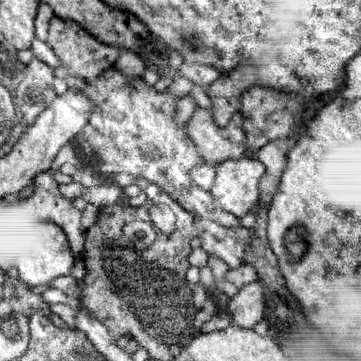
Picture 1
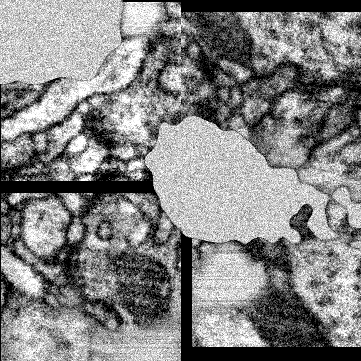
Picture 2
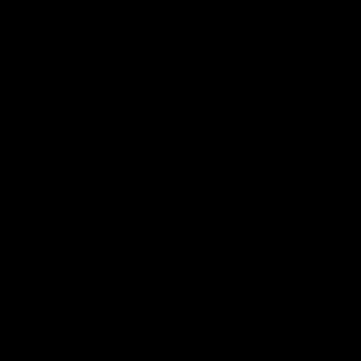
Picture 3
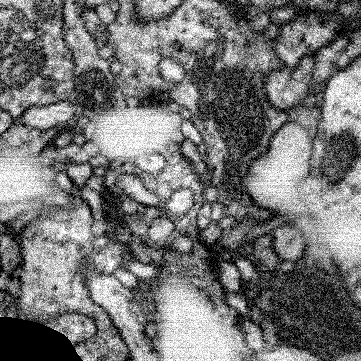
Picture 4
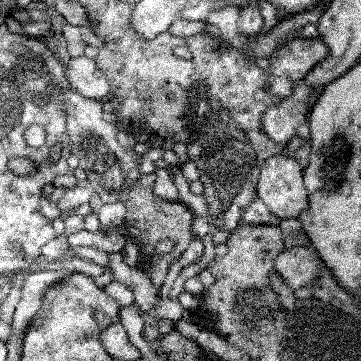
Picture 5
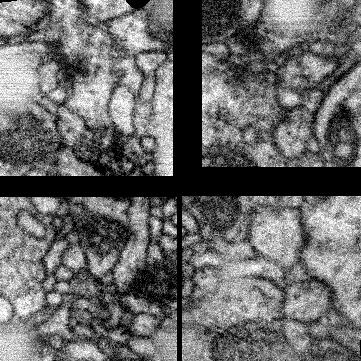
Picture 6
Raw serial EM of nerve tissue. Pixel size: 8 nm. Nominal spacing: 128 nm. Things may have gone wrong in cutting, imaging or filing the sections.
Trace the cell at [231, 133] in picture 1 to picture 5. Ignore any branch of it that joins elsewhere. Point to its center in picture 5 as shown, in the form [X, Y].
[280, 122]

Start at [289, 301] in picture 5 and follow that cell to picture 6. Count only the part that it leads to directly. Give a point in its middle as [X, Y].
[298, 336]

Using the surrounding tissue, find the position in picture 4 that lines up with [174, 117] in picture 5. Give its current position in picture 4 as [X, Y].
[192, 79]

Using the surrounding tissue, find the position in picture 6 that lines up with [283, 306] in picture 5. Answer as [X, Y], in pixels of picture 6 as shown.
[279, 348]

